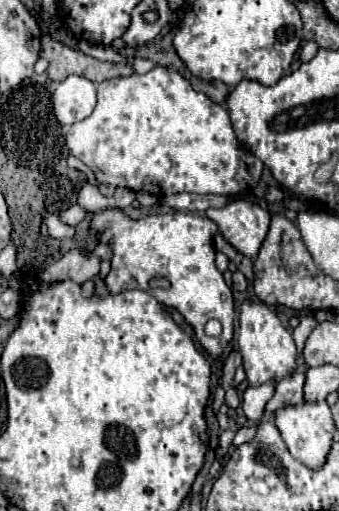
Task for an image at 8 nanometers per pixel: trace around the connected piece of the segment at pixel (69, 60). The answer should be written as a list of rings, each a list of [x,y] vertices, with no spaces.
[[[50,35],[42,37],[42,57],[48,59],[48,77],[54,81],[64,81],[68,75],[84,75],[94,83],[100,83],[110,77],[122,77],[130,75],[132,67],[126,63],[110,63],[110,61],[100,61],[90,55],[84,55],[76,49],[70,49]]]

